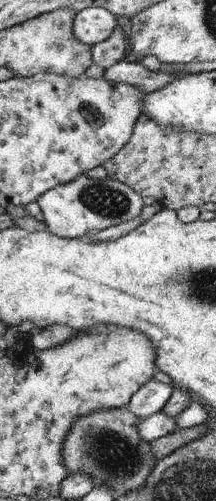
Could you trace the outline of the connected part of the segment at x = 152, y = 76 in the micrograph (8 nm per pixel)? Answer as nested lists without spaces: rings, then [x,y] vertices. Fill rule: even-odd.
[[[120,60],[104,70],[103,78],[108,81],[122,82],[143,92],[154,92],[168,85],[183,72],[148,70],[140,62],[124,62]]]

